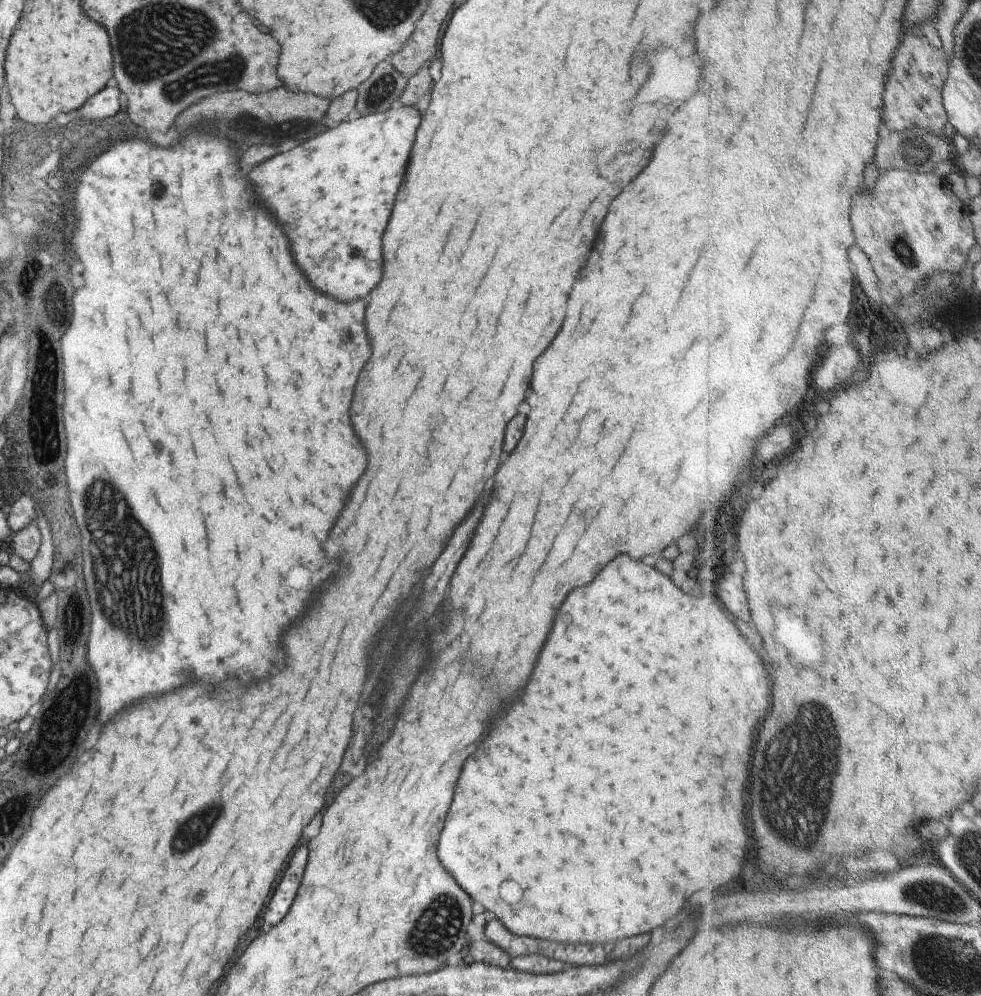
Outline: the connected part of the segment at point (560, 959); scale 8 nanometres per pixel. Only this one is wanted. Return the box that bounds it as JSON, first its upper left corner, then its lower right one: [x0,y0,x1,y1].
[483,918,649,974]

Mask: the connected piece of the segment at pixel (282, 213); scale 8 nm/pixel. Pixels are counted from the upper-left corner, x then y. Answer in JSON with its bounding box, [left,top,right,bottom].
[247,105,419,302]

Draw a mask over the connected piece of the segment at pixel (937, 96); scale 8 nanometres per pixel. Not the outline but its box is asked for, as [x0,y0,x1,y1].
[883,20,950,137]

